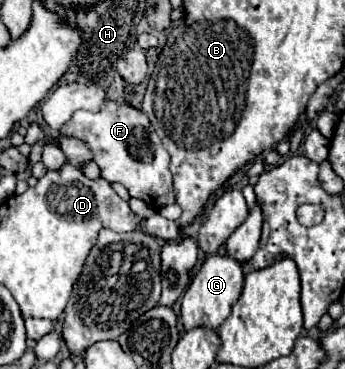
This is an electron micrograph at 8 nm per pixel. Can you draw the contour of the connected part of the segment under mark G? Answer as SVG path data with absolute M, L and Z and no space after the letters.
M213 253L209 255L201 269L195 273L191 285L187 287L183 299L181 299L181 323L185 329L193 329L193 327L213 327L217 329L229 315L231 315L231 307L237 303L237 299L241 297L241 289L243 289L243 263L229 257L229 255L221 255L221 253Z

